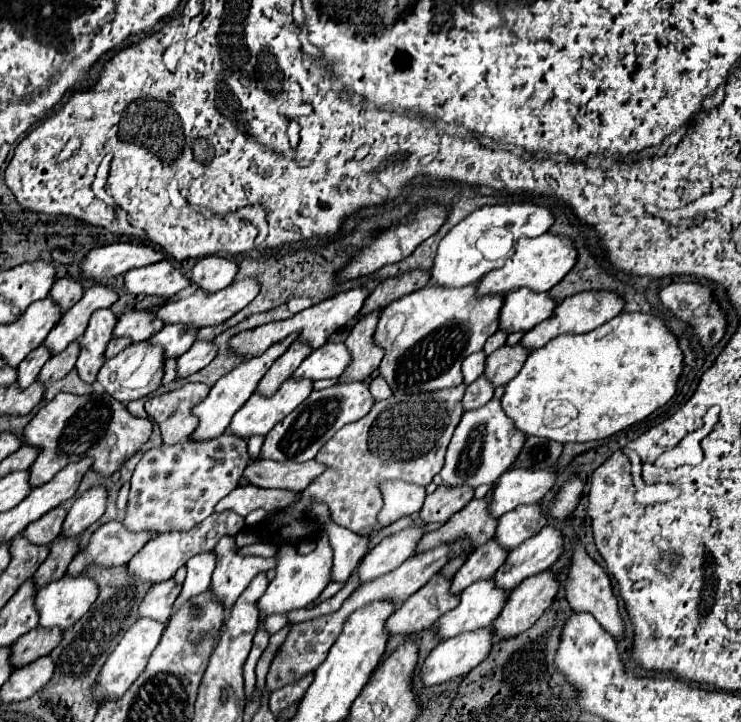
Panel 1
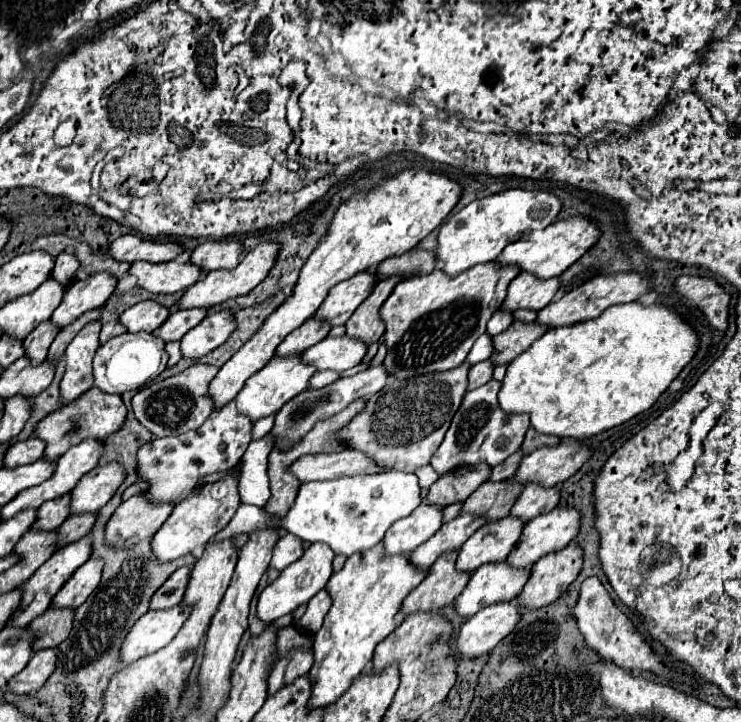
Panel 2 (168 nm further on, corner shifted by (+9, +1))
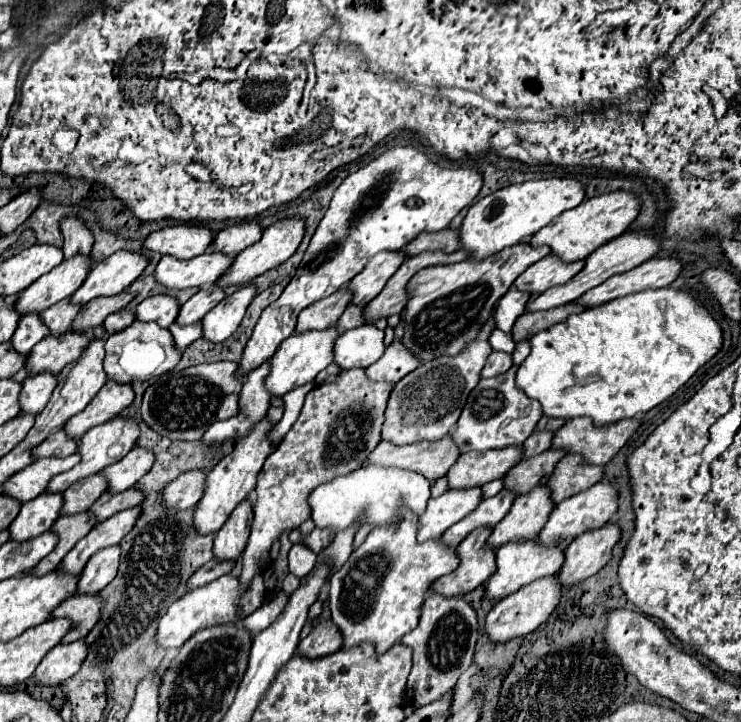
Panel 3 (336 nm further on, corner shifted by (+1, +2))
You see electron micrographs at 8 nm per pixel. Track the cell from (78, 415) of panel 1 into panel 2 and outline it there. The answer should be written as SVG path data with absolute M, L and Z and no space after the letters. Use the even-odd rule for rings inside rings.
M94 386L82 398L78 398L76 402L66 404L62 408L50 412L44 420L40 420L38 426L36 426L36 436L40 436L46 442L44 458L56 460L70 446L76 446L78 442L82 442L88 436L94 436L98 440L108 438L114 430L118 430L118 426L122 426L124 418L126 418L126 406L124 406L122 398L118 394L106 394L106 392L102 392Z

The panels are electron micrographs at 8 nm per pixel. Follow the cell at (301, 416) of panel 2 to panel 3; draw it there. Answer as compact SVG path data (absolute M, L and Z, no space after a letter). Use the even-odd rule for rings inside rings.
M394 341L390 347L386 347L384 355L366 369L366 377L370 381L396 383L404 375L414 371L418 365L420 361L408 349L402 349L400 341Z

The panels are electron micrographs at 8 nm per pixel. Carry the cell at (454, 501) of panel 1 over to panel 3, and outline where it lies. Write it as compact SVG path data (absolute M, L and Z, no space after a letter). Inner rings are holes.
M506 447L492 451L470 451L458 457L446 479L450 489L482 487L494 479L502 479L522 457L522 447Z

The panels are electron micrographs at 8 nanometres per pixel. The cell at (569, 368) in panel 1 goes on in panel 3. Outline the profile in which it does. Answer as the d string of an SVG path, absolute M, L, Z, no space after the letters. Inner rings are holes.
M672 287L648 289L606 305L584 309L566 321L536 333L530 339L532 351L518 367L516 387L530 399L540 401L544 415L550 419L590 417L596 427L630 419L674 395L706 361L722 347L722 331L712 315L684 291Z

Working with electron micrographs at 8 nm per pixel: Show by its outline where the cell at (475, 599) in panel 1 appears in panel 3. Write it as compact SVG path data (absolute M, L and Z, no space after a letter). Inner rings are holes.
M524 541L524 543L508 543L502 545L496 551L496 573L484 583L484 599L490 601L498 601L504 599L506 595L518 591L524 585L530 585L534 579L542 579L542 577L550 577L554 573L558 573L558 569L562 567L562 545L554 547L554 549L546 549L542 545L538 545L538 541Z

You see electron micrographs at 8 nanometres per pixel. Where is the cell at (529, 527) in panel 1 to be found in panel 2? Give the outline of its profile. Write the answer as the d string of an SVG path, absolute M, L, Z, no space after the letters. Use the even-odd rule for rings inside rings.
M528 484L524 488L524 492L520 494L518 502L512 508L512 514L522 518L524 522L530 522L532 518L550 512L558 506L560 502L560 488L552 486L552 488L544 488L540 484Z

